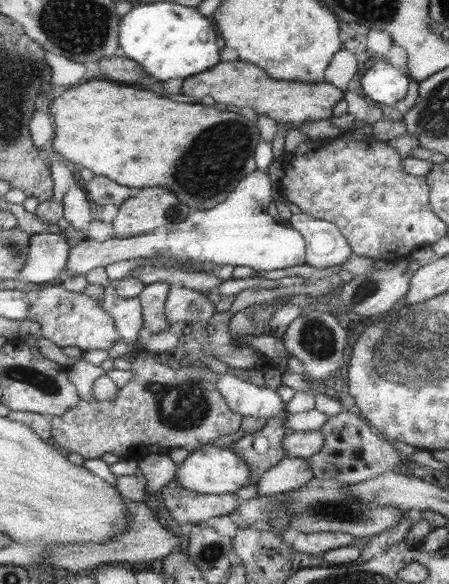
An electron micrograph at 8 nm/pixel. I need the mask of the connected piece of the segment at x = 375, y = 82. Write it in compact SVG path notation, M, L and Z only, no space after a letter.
M379 58L371 63L360 80L362 96L372 104L394 106L406 97L408 82L403 70L398 71L387 60Z

